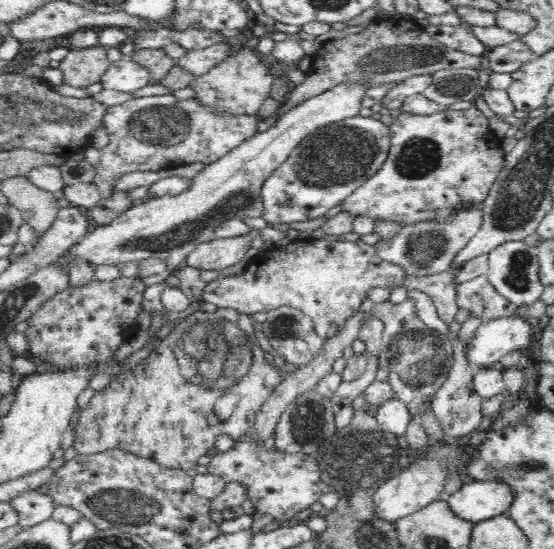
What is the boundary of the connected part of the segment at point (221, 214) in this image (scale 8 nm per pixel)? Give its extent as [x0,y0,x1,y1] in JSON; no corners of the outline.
[53,80,373,275]

